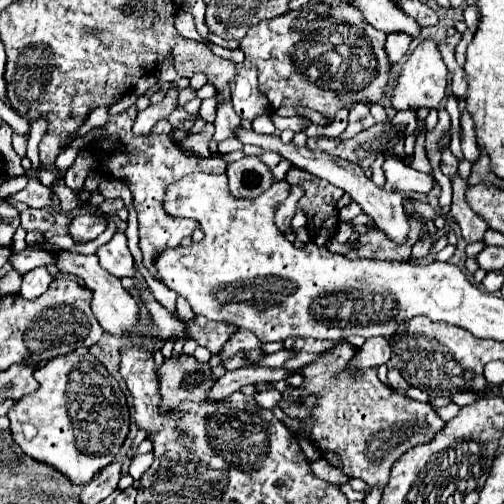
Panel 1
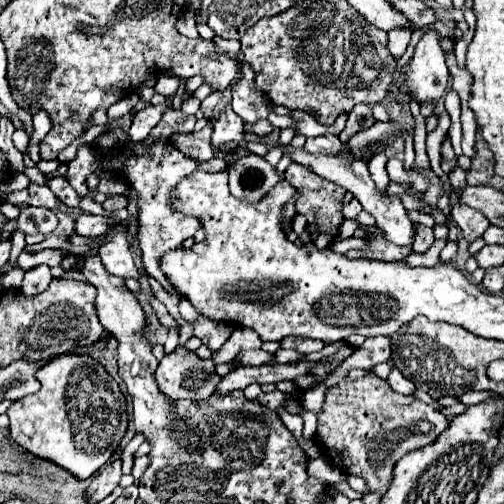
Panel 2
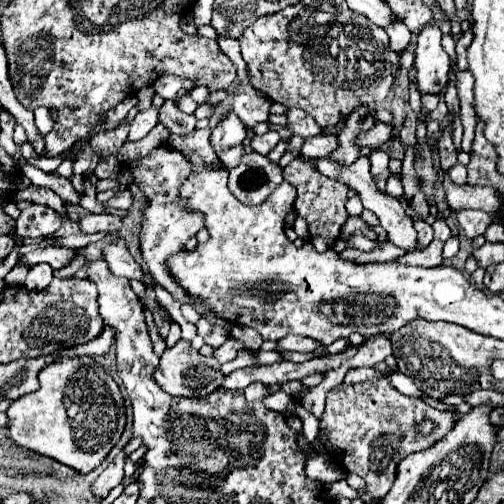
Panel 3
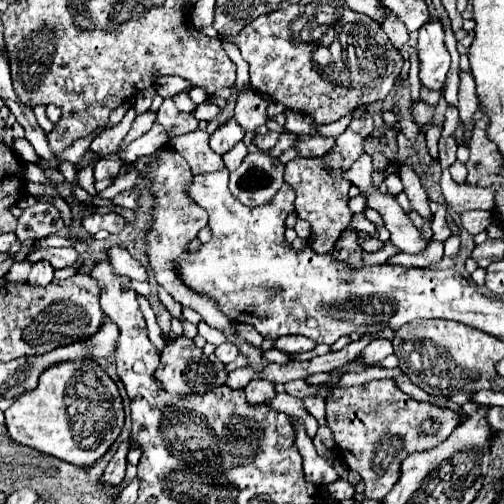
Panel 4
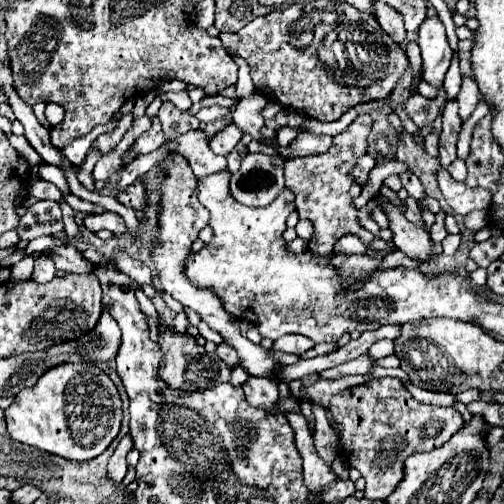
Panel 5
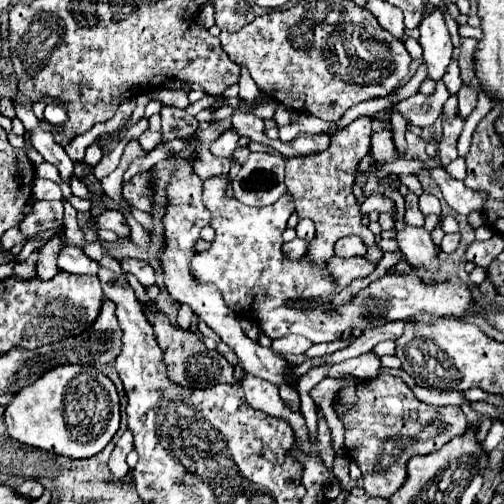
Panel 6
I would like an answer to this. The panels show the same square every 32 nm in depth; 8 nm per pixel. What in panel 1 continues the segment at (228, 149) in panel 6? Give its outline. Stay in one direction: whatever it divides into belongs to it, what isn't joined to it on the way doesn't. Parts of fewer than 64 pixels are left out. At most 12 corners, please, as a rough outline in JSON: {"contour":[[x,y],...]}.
{"contour":[[232,102],[216,110],[214,140],[236,138],[242,118]]}

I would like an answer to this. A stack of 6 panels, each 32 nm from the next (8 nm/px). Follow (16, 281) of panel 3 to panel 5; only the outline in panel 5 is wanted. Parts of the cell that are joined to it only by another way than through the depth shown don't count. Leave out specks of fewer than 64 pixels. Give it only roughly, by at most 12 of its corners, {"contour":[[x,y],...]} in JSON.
{"contour":[[34,256],[12,266],[12,280],[30,280]]}

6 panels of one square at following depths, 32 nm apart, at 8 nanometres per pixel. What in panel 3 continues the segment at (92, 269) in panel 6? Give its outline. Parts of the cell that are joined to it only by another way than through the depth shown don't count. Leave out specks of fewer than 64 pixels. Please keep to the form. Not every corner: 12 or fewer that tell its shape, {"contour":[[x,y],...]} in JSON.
{"contour":[[36,248],[22,254],[26,266],[40,262],[64,268],[76,258],[72,248]]}

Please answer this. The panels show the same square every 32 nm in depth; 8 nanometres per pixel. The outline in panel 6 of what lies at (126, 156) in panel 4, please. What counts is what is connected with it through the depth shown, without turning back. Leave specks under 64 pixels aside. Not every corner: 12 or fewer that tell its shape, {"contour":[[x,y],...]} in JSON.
{"contour":[[160,114],[150,118],[140,146],[150,152],[160,142]]}

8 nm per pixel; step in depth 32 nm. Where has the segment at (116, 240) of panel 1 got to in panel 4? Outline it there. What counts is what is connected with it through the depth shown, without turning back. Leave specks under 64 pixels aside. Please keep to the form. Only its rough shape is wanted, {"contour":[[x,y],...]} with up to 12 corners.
{"contour":[[110,248],[108,262],[116,274],[148,282],[148,268],[124,248]]}

